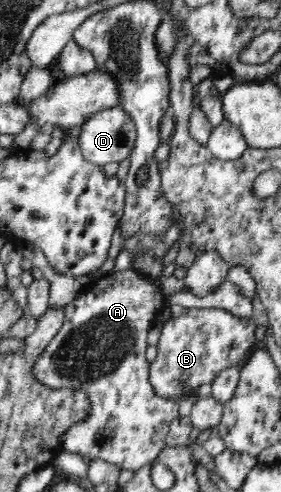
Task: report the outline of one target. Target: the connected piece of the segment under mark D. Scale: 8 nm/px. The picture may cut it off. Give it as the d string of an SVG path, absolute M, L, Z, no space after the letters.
M119 104L94 113L82 126L78 138L83 158L94 165L104 167L110 163L122 163L129 159L136 146L137 130L132 117Z

